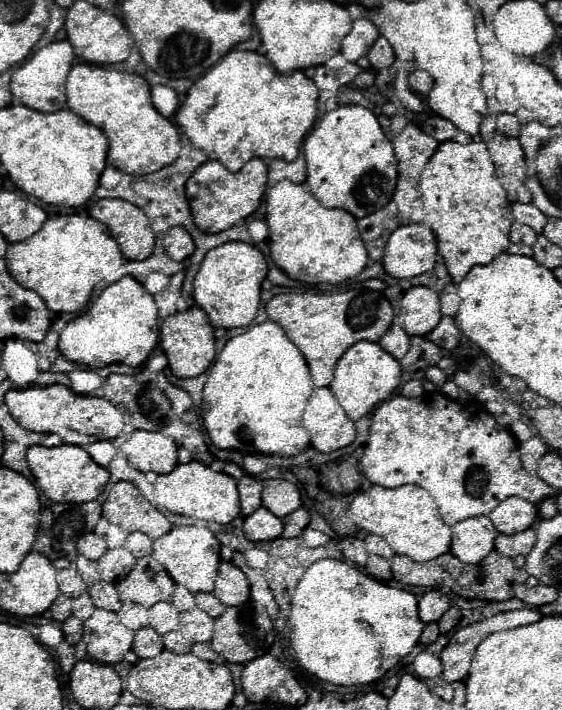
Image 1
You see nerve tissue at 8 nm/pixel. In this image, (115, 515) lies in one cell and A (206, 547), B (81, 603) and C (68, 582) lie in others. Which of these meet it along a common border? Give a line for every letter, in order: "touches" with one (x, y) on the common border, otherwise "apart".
A: touches (163, 534)
B: apart
C: apart

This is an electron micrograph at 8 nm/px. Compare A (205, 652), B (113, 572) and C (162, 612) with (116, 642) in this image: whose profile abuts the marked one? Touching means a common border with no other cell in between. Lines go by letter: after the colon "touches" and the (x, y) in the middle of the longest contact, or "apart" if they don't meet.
A: apart
B: apart
C: apart

